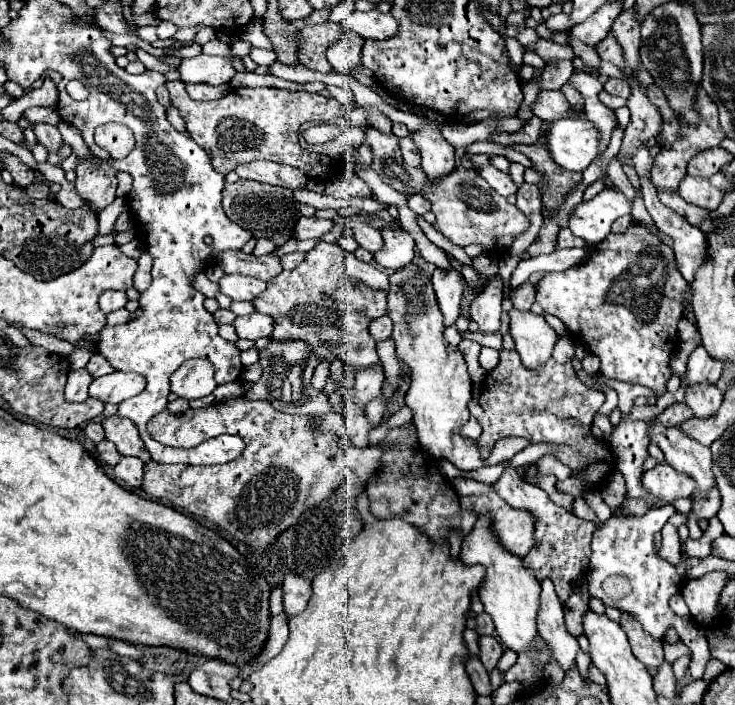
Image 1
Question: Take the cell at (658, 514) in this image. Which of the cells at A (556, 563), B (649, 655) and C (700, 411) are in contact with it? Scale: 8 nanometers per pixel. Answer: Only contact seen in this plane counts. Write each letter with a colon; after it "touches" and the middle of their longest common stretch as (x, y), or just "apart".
A: touches (591, 552)
B: touches (642, 626)
C: apart

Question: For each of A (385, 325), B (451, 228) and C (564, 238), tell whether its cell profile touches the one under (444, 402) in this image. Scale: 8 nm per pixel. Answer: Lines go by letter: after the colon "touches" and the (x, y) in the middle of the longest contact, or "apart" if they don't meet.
A: touches (392, 323)
B: apart
C: apart

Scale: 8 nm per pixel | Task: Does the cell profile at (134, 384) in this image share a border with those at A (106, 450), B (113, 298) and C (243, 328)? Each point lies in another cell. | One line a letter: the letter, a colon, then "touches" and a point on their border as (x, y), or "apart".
A: apart
B: apart
C: apart

